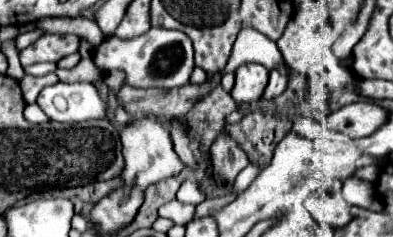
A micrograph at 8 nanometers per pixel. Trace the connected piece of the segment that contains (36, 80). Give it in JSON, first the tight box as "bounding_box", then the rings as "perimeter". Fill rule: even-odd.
{"bounding_box":[20,74,58,104],"perimeter":[[[46,74],[46,76],[24,76],[20,80],[20,86],[22,86],[22,94],[24,94],[24,100],[28,104],[34,104],[38,94],[42,92],[42,88],[50,86],[50,84],[56,84],[58,82],[58,76],[56,74]]]}

